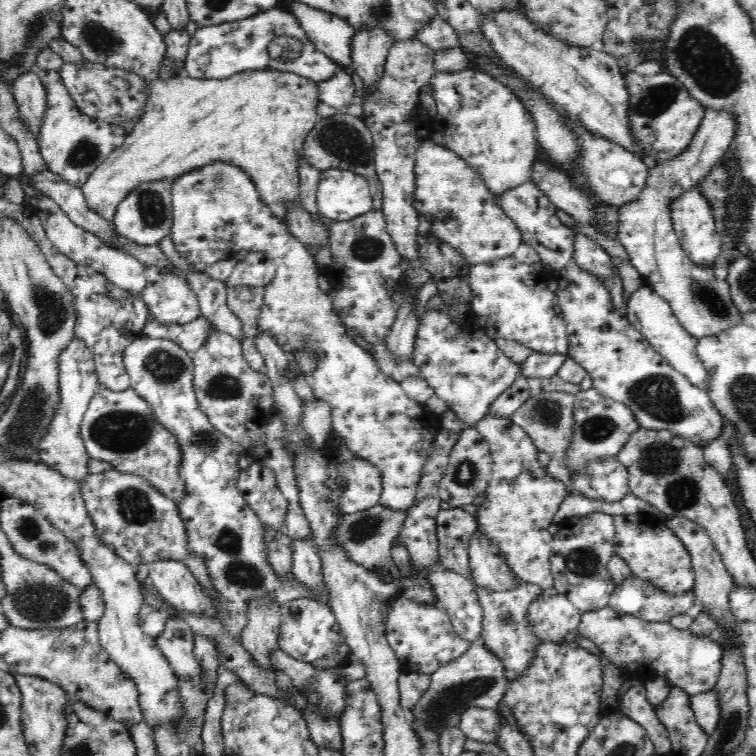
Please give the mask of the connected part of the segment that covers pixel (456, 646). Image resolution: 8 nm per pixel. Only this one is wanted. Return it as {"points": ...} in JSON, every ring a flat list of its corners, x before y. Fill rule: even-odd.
{"points":[[401,597,395,600,387,617,386,637,405,673,432,675,438,668,462,656,472,645,458,636,444,611]]}

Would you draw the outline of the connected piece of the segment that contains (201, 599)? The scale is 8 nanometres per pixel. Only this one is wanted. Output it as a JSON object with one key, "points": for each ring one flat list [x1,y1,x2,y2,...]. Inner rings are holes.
{"points":[[159,560,136,566,142,587,150,587,158,597,176,612,202,615,210,601,201,589,194,573,180,561]]}

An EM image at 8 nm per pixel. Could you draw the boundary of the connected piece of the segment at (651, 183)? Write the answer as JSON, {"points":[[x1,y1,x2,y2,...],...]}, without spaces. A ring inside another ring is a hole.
{"points":[[706,110,704,119,690,144,690,147,681,156,668,160,665,164,649,166,649,176,646,187,636,200,630,200,628,204,618,207,618,240,630,255,630,261,636,268,644,284,650,285,652,290,660,295,673,310,682,328,686,329,694,338,700,340,706,336,714,336,720,332,726,332,742,320,742,313,738,310,736,303,730,294,730,283,726,277,717,277,716,268,713,266,701,266,695,264,690,256,687,256,681,247,679,238,675,233,672,219,670,218,669,204,678,196,688,192,690,188,699,188,702,180,710,174,710,169,718,162,724,154,731,154,729,146,735,138,737,121,734,113,720,110]]}

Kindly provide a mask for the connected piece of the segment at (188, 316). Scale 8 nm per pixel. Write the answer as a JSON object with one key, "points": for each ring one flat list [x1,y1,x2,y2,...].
{"points":[[154,264,145,265,145,275,147,283,142,292,142,299,154,319,166,325,185,325,201,316,197,294,190,287,186,277]]}

